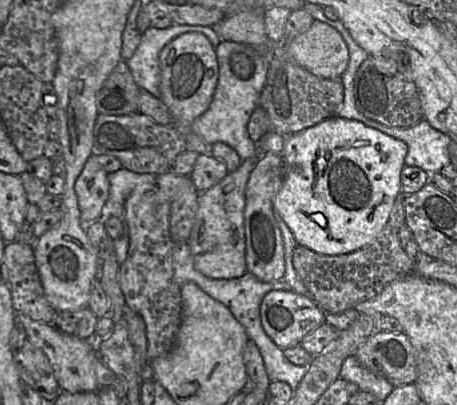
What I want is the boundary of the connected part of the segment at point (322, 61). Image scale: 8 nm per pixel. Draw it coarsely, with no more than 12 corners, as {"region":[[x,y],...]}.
{"region":[[316,19],[290,43],[289,54],[312,74],[339,78],[348,47]]}

